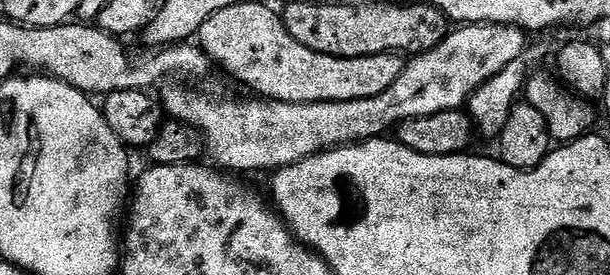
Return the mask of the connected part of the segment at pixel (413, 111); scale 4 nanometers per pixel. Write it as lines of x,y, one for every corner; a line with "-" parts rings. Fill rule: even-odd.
473,23
460,26
448,33
441,45
414,56
404,66
401,77
397,77
385,93
377,93
377,97
336,103
276,103
247,97
251,99
239,99
234,103
231,99
214,99
211,95
190,91
187,85
171,85
166,88
168,91
161,103
172,120
187,123
203,134
206,154
212,155
224,172
274,173
280,167
288,167
332,147
386,136
391,126
392,130
407,119
460,110
485,81
501,73
505,65
517,61
517,57
528,50
526,38
523,28
511,25

